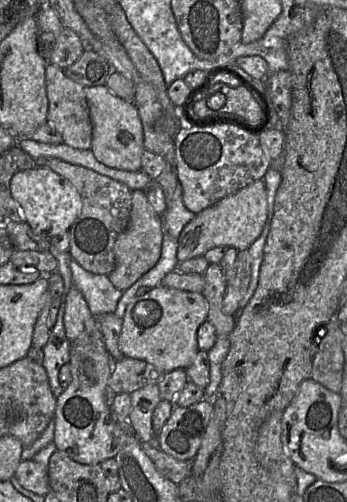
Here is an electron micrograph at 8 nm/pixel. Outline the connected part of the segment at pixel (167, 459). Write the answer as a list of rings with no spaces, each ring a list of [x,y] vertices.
[[[141,442],[144,453],[164,477],[179,485],[192,475],[193,460],[180,461],[163,452],[155,443]]]

